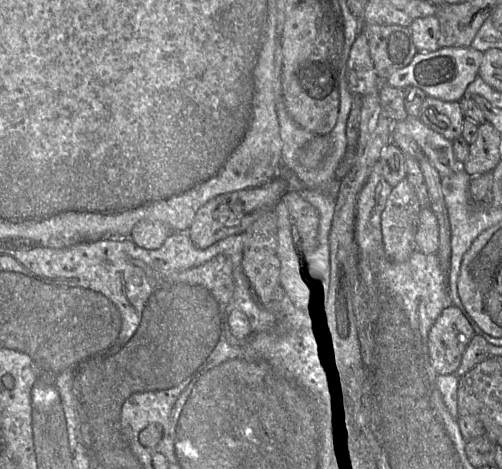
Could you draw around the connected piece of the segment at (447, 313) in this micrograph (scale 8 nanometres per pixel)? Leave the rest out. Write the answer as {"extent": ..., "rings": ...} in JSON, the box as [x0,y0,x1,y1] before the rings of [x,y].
{"extent":[428,305,475,375],"rings":[[[451,305],[436,319],[428,333],[428,355],[438,375],[453,375],[462,355],[475,335],[460,310]]]}

